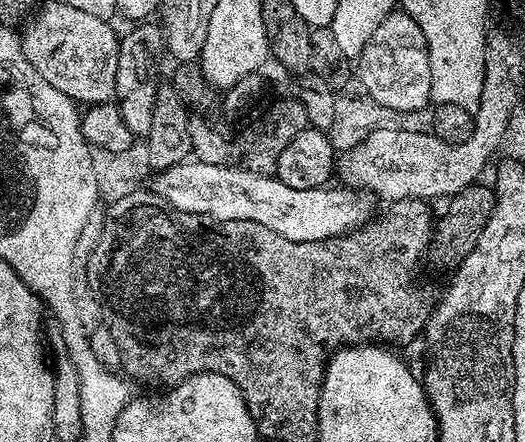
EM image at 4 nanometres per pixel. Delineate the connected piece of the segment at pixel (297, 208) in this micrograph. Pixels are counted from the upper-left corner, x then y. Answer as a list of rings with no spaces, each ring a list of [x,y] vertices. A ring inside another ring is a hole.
[[[212,161],[182,163],[168,175],[155,176],[152,187],[173,211],[222,221],[258,221],[266,229],[290,237],[290,241],[322,241],[346,235],[373,218],[373,200],[369,194],[357,193],[344,185],[290,189],[290,185],[272,175],[259,175],[235,166],[223,167]]]

